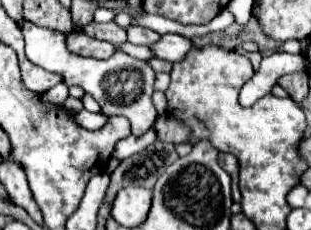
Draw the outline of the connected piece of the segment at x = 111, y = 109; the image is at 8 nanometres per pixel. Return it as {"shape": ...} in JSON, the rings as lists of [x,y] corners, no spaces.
{"shape":[[[19,21],[19,27],[25,37],[25,53],[27,59],[47,71],[63,75],[67,85],[81,85],[87,93],[93,95],[93,99],[101,105],[101,111],[109,117],[123,115],[131,121],[131,133],[143,135],[149,131],[157,119],[157,111],[151,103],[153,95],[153,81],[155,73],[153,69],[139,59],[129,57],[127,53],[117,51],[113,57],[99,61],[93,57],[81,57],[77,53],[71,53],[65,45],[65,35],[59,31],[37,27],[29,21]]]}

